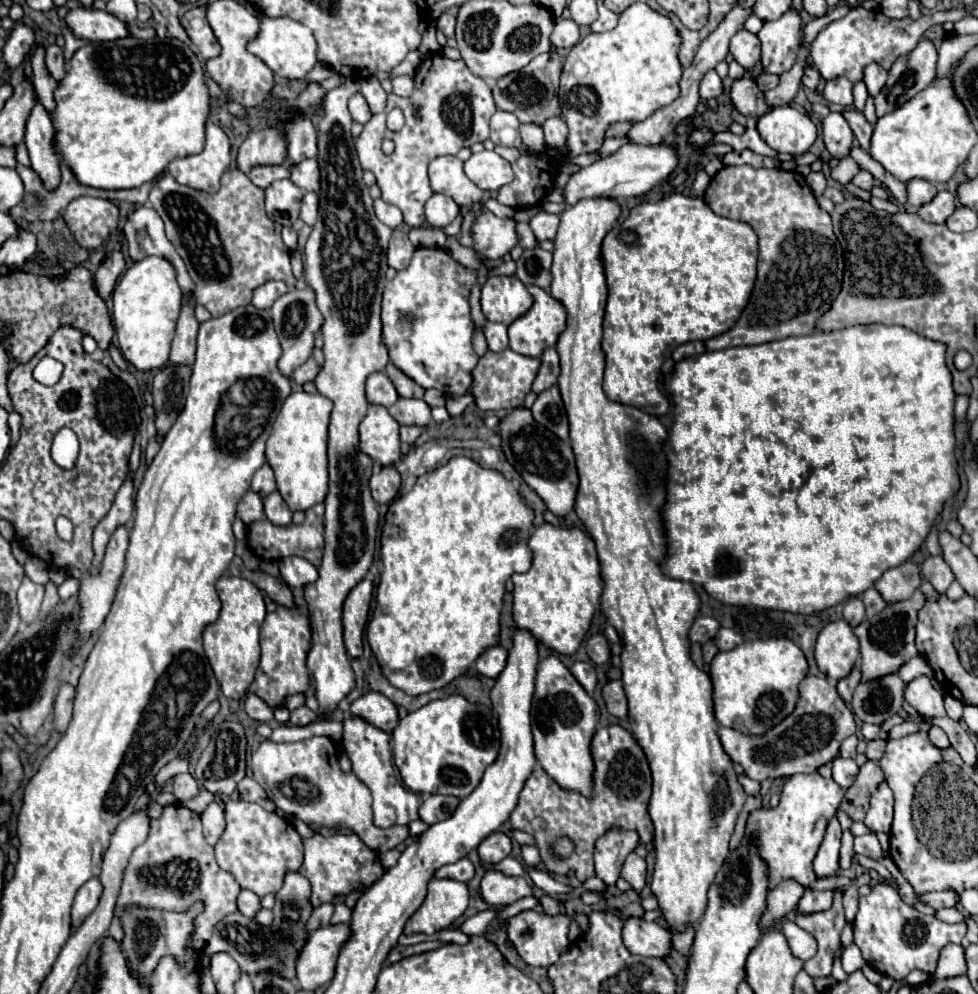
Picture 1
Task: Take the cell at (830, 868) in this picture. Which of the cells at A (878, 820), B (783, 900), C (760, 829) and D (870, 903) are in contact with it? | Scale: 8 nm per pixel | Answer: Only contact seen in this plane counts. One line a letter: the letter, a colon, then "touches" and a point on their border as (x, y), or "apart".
A: apart
B: apart
C: touches (819, 848)
D: apart

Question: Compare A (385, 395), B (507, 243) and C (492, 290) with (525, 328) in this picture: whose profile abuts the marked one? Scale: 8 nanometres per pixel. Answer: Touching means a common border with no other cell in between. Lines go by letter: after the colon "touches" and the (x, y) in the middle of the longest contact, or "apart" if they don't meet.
A: apart
B: apart
C: touches (527, 310)

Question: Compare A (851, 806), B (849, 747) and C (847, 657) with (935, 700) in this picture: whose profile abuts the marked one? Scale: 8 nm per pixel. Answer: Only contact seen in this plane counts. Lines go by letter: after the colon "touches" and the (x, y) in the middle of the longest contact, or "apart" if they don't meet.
A: apart
B: apart
C: apart

